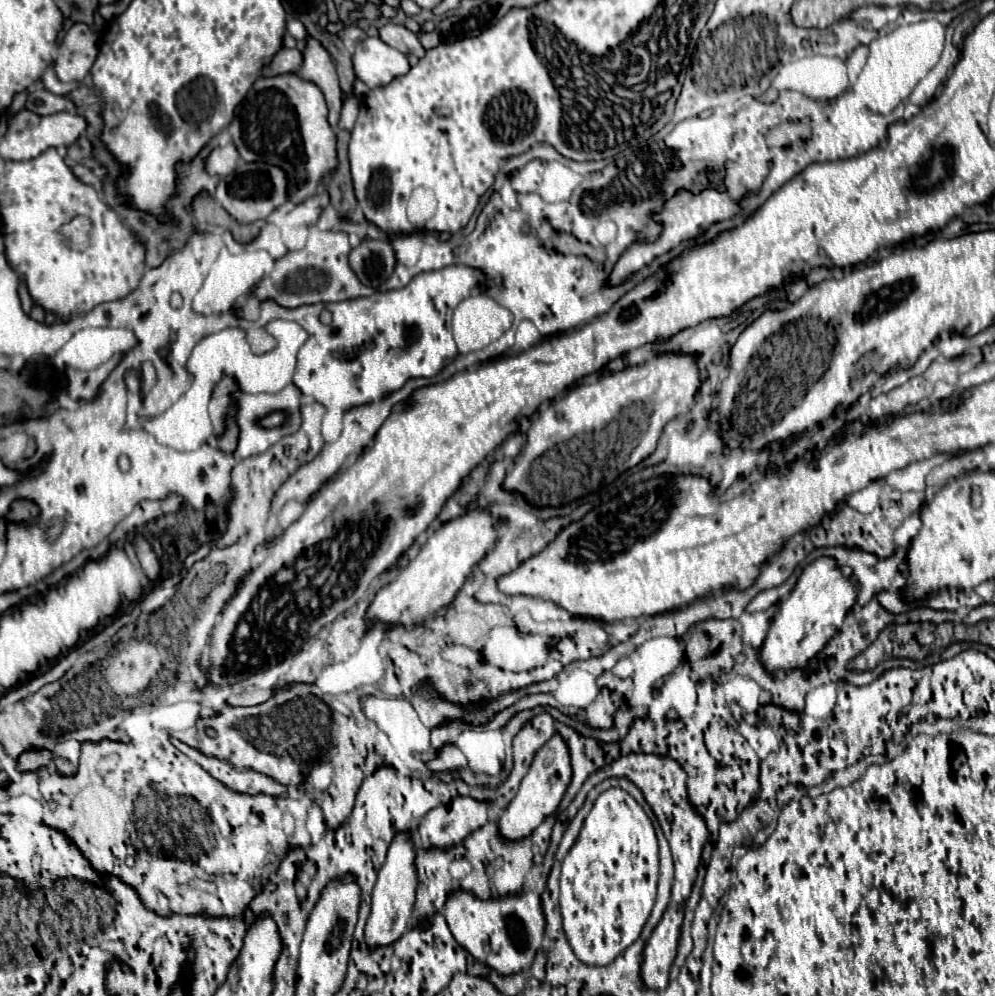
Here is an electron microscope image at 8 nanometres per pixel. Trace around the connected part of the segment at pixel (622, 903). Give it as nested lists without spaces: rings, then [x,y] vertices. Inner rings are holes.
[[[609,788],[595,800],[561,870],[563,930],[581,962],[607,966],[639,938],[655,904],[658,878],[659,847],[651,820],[625,790]]]

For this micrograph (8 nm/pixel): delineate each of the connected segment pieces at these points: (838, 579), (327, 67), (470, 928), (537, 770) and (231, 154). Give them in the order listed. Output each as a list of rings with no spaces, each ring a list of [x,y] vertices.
[[[819,558],[805,566],[795,590],[787,600],[779,604],[777,614],[771,620],[769,632],[759,648],[759,660],[769,674],[779,670],[789,672],[795,668],[805,668],[807,662],[823,650],[823,646],[833,638],[833,634],[843,624],[845,614],[853,608],[857,600],[857,584],[843,578],[839,566],[831,558]]]
[[[311,36],[307,38],[307,48],[303,52],[303,68],[299,70],[299,76],[321,88],[329,106],[329,124],[337,128],[339,112],[341,112],[341,88],[339,88],[337,72],[329,52]]]
[[[457,892],[449,896],[445,904],[445,918],[457,944],[501,976],[517,974],[529,966],[545,938],[545,916],[539,892],[523,892],[521,896],[487,902],[475,898],[471,892]]]
[[[553,736],[533,758],[533,764],[527,772],[527,776],[523,778],[521,786],[519,786],[519,792],[517,796],[511,800],[511,804],[507,804],[507,808],[501,812],[499,820],[497,820],[497,828],[499,828],[499,834],[505,838],[505,840],[523,840],[527,836],[531,836],[531,832],[547,818],[551,816],[567,786],[571,782],[571,760],[569,760],[569,750],[567,750],[567,744],[561,740],[561,736]]]
[[[227,144],[225,148],[215,148],[207,160],[207,172],[213,176],[229,176],[239,162],[239,152],[235,144]]]

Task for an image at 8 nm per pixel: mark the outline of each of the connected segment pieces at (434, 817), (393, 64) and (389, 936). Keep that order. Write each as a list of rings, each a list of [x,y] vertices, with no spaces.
[[[457,796],[427,812],[419,826],[421,848],[451,848],[461,844],[471,832],[489,820],[489,802],[477,802],[469,796]]]
[[[365,38],[355,46],[353,64],[357,76],[369,86],[385,86],[395,76],[403,76],[409,72],[407,56],[399,50],[387,46],[379,38]]]
[[[407,832],[397,834],[389,846],[387,860],[379,870],[379,878],[371,896],[371,914],[365,924],[365,944],[369,950],[393,944],[395,940],[399,940],[399,936],[403,936],[403,932],[407,932],[411,910],[415,904],[415,888],[417,888],[417,874],[413,860],[415,860],[415,852],[413,852],[411,836]]]

